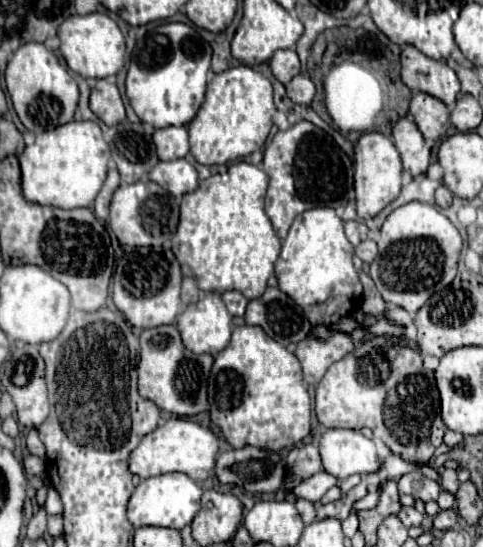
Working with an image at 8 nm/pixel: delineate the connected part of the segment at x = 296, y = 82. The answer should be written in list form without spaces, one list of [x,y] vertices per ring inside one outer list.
[[[297,75],[293,77],[287,85],[287,97],[293,103],[301,103],[301,105],[309,105],[313,95],[315,95],[315,85],[307,75]]]

